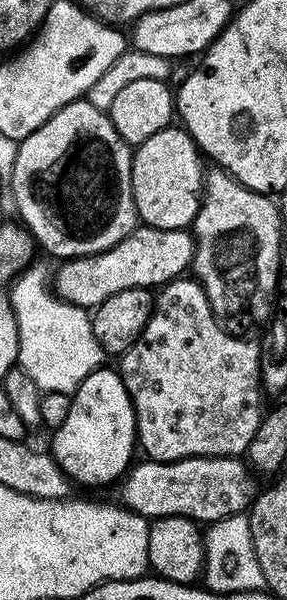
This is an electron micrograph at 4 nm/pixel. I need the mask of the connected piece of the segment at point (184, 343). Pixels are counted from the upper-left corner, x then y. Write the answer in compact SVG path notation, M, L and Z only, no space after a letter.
M192 277L173 279L156 292L143 333L120 356L119 374L135 409L137 443L154 463L174 463L195 457L241 457L259 429L261 397L261 345L256 338L228 331L213 316L207 293Z

